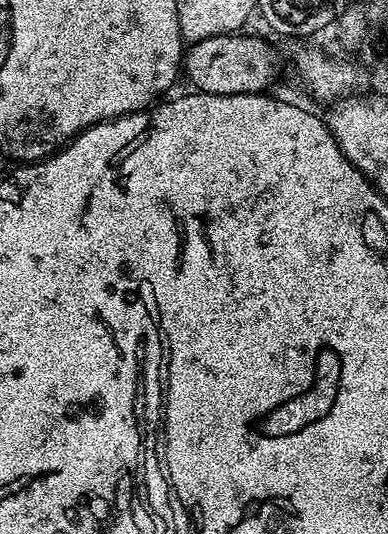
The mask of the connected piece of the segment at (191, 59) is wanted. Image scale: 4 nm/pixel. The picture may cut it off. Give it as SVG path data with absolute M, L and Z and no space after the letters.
M228 34L226 36L210 36L192 43L184 51L181 65L182 75L187 76L190 87L196 92L205 94L263 94L278 74L279 60L275 52L267 44L262 44L255 36L244 34Z

